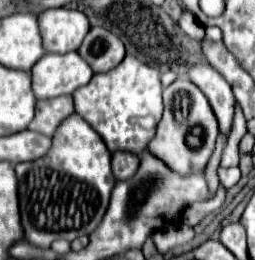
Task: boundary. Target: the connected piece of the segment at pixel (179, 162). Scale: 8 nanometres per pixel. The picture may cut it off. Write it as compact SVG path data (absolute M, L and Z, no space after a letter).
M186 77L176 79L164 89L164 115L158 123L156 137L148 143L148 151L164 161L178 175L192 175L206 169L218 137L218 121L202 91Z

